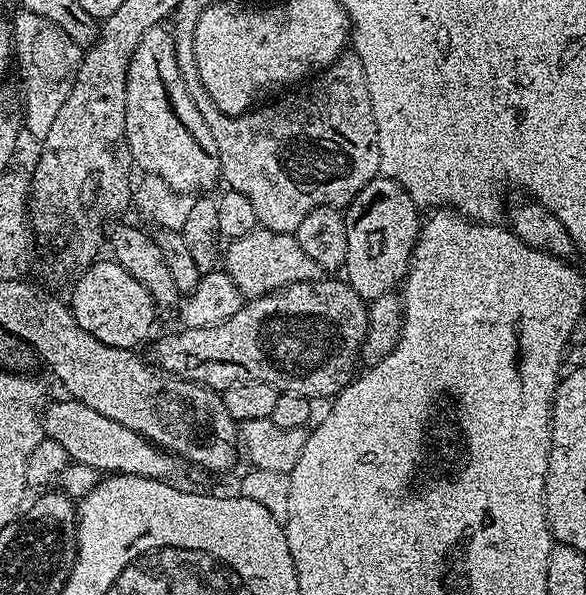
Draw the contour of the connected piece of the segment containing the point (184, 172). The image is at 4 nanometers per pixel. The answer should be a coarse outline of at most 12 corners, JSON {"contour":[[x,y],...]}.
{"contour":[[150,27],[130,59],[132,160],[179,193],[221,180],[218,143]]}

